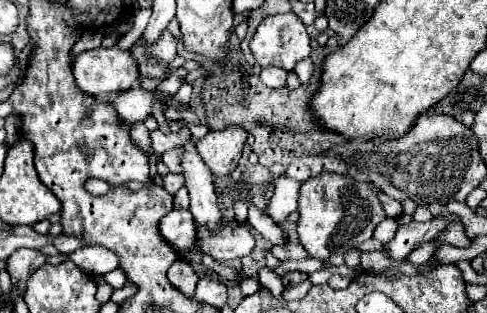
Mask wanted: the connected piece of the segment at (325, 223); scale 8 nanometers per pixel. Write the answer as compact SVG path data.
M322 173L308 179L300 189L298 199L298 235L300 243L314 259L328 259L330 255L344 255L350 245L358 245L372 237L374 227L386 217L374 189L348 175Z

